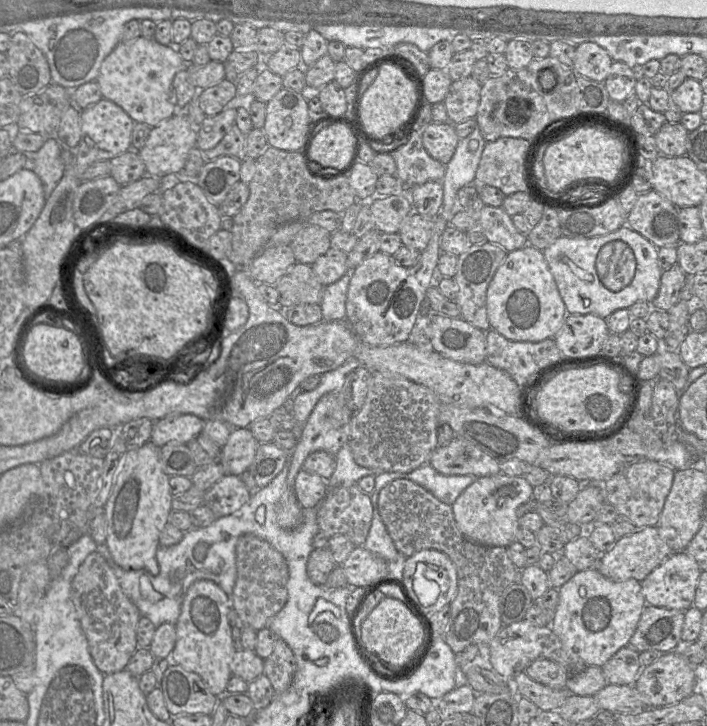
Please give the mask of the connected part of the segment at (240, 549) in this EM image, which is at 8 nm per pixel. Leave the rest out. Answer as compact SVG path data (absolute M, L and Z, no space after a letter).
M251 534L240 536L236 543L237 578L230 607L238 614L243 626L256 631L268 626L284 607L288 598L288 565L283 555L268 542Z

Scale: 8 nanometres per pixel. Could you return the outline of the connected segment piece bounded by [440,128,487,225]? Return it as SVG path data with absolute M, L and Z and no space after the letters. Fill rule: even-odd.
M479 128L464 139L460 139L456 151L446 165L446 171L442 180L443 205L440 211L442 216L450 224L450 220L458 209L457 193L466 186L473 184L486 141Z

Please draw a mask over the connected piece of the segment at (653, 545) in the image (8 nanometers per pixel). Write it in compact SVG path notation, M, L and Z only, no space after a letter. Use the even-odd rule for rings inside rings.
M649 526L617 539L613 547L601 555L596 568L604 577L613 581L635 579L641 582L672 553L660 536L658 527Z

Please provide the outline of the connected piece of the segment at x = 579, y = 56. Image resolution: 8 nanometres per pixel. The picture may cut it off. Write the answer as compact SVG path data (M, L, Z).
M586 43L576 48L573 69L579 76L604 83L613 62L605 49L594 43Z

